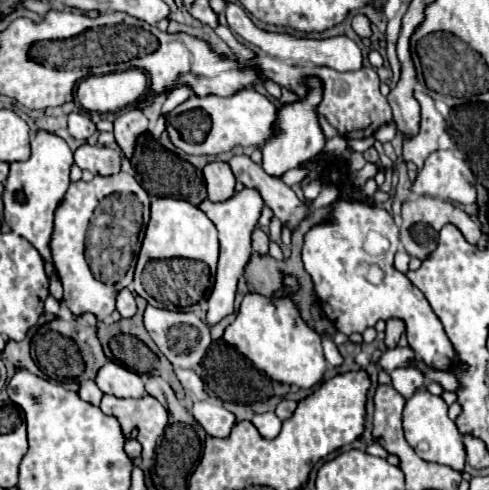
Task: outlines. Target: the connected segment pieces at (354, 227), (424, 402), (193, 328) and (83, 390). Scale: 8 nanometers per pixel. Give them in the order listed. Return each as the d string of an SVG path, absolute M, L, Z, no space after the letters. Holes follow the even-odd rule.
M340 201L336 203L332 221L334 223L312 227L306 233L302 263L304 269L312 275L316 297L334 327L344 335L352 335L364 333L368 327L374 327L378 319L386 321L388 317L400 317L406 321L408 343L418 361L436 371L466 369L466 363L456 361L456 351L426 297L408 281L404 273L396 271L392 265L396 247L400 243L398 227L392 215L376 205L370 207L360 201ZM362 263L378 265L384 271L382 283L368 283L366 277L356 271L356 267Z
M418 389L410 399L406 399L402 413L402 427L408 445L416 451L418 457L422 457L424 461L436 461L440 465L448 465L456 471L462 471L466 463L466 451L454 421L448 417L448 405L442 397L432 395L426 389Z
M148 305L144 311L144 327L154 339L154 343L158 345L158 349L168 357L168 361L174 367L194 369L196 365L200 365L212 341L208 325L204 325L204 321L200 321L196 315L192 315L192 311L168 311L168 309L158 309Z
M86 379L86 381L80 383L80 391L78 391L78 395L80 395L84 401L88 401L88 403L98 405L104 393L98 389L98 385L94 383L94 379Z

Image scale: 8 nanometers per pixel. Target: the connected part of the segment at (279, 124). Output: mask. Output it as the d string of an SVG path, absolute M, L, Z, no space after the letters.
M310 77L306 81L308 85L308 95L306 99L294 103L294 105L284 105L278 111L278 121L276 121L276 135L262 147L262 169L272 175L272 177L282 177L288 169L300 167L304 161L312 159L324 149L324 135L316 119L316 105L320 103L322 97L322 87L316 77Z

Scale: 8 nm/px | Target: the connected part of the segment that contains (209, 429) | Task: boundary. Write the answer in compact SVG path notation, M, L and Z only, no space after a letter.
M196 401L192 407L192 415L210 437L228 437L232 425L236 423L230 411L212 401Z

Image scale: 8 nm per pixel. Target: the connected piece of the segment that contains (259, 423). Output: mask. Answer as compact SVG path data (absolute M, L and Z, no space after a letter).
M262 413L262 415L252 417L252 425L258 429L258 433L264 439L274 439L280 433L282 421L276 417L276 413Z

